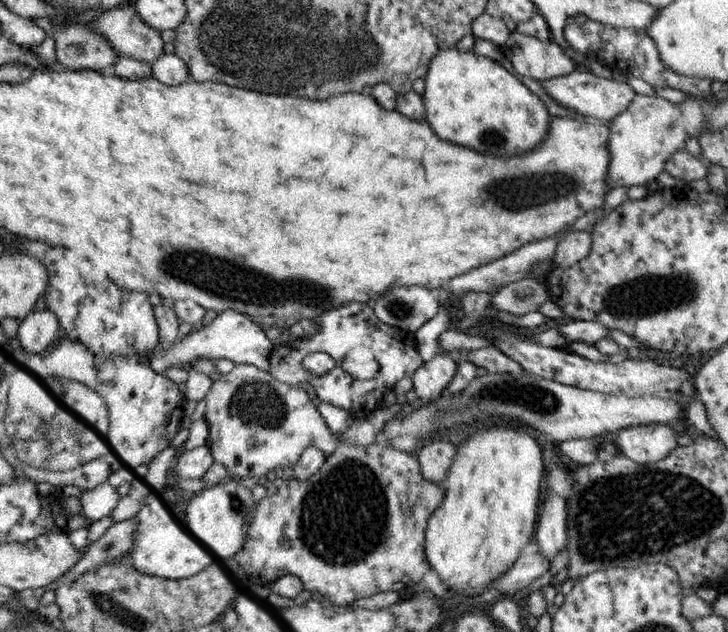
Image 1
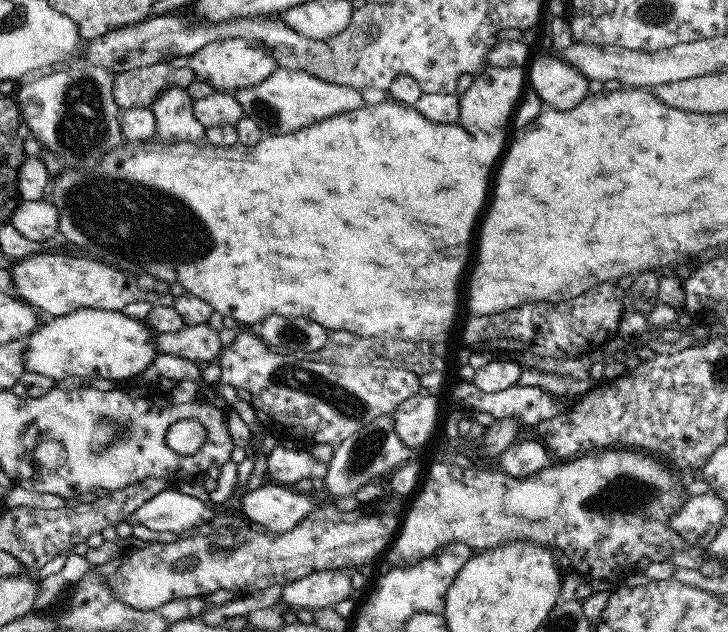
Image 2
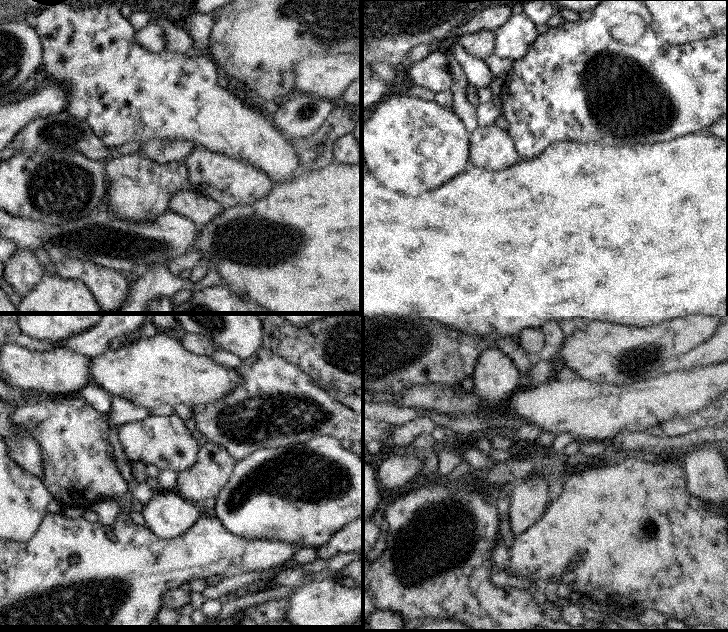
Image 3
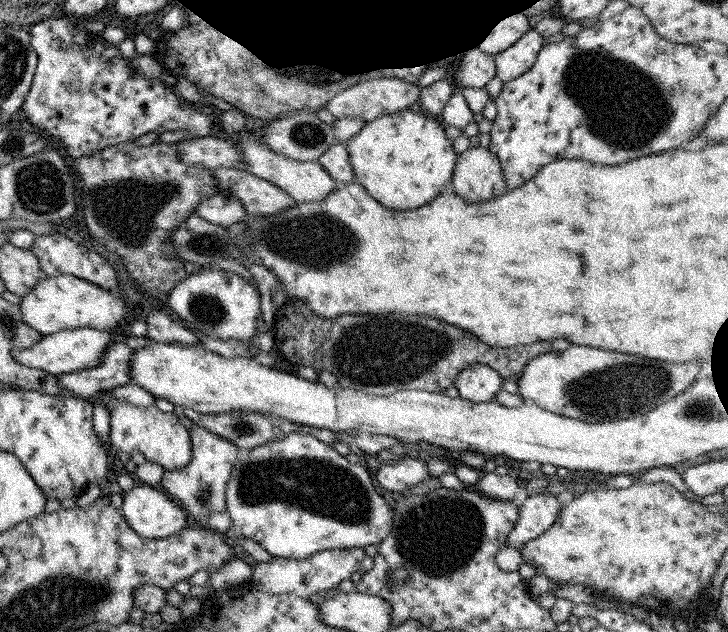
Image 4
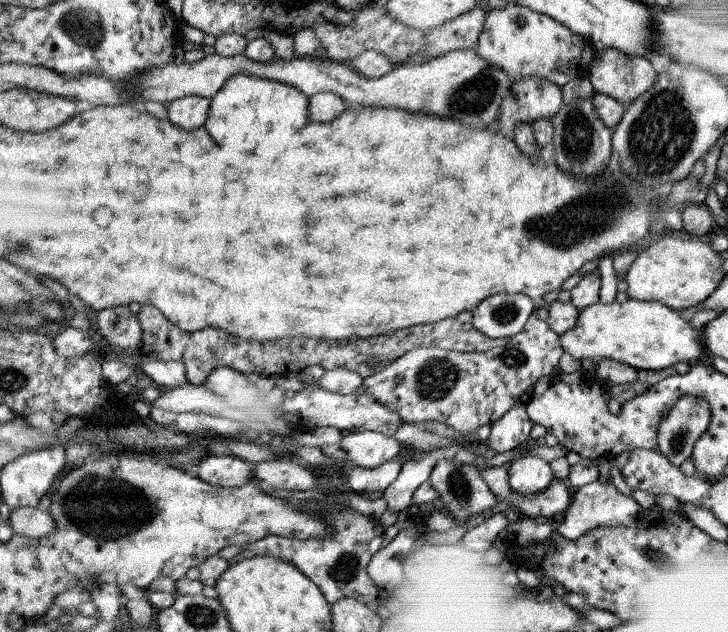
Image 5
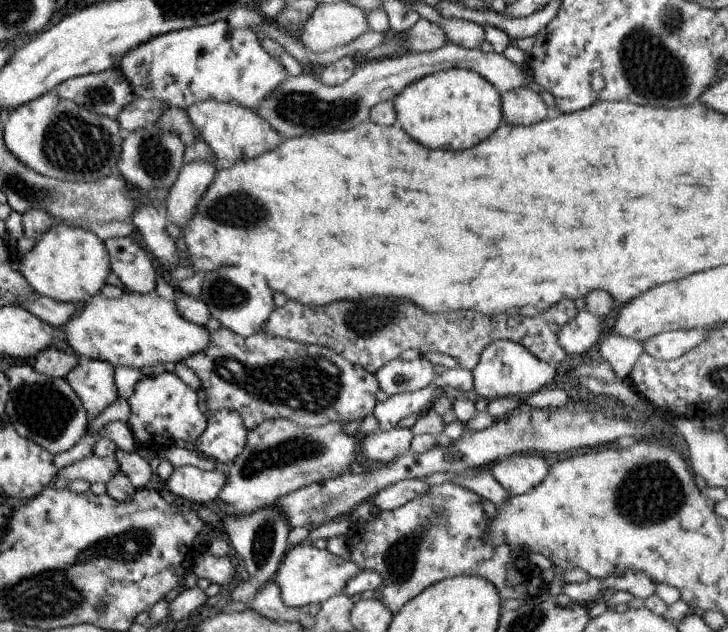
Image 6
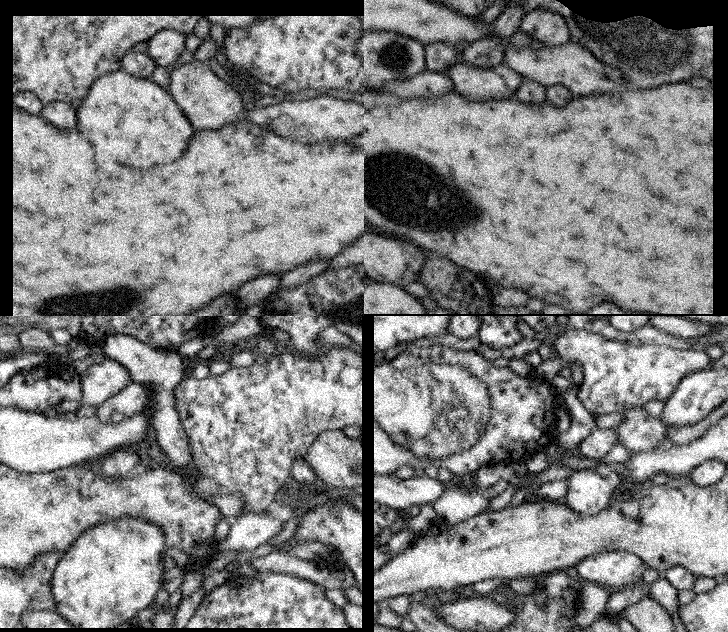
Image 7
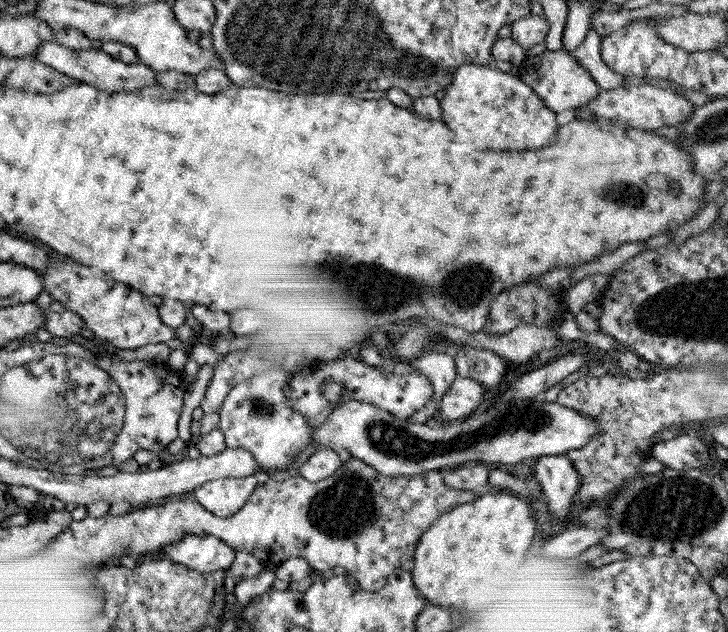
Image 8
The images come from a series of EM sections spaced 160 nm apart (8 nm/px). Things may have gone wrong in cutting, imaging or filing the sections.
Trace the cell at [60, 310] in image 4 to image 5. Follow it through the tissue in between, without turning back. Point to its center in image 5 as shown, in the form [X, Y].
[679, 272]

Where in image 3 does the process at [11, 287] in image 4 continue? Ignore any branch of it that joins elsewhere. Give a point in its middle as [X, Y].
[21, 272]

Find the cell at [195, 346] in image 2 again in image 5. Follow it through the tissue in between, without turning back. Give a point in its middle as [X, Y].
[561, 316]

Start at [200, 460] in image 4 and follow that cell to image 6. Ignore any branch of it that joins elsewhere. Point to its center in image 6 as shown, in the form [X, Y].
[224, 437]

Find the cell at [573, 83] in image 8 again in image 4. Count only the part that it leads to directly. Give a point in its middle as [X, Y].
[476, 177]

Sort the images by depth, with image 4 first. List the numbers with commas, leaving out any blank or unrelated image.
4, 3, 6, 5, 2, 7, 8, 1

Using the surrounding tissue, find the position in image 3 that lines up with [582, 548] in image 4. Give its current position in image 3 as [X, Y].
[598, 538]

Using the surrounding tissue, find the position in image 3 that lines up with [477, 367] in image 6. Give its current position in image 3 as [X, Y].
[459, 402]

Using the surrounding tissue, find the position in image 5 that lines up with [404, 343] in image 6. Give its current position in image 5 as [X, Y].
[324, 355]

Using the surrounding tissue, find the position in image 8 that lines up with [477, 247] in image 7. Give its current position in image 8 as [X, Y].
[130, 254]

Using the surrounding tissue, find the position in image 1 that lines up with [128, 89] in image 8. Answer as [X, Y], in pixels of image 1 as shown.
[95, 93]

